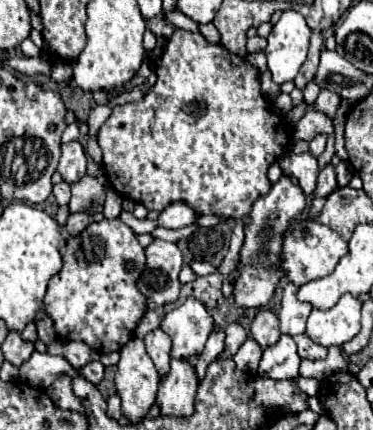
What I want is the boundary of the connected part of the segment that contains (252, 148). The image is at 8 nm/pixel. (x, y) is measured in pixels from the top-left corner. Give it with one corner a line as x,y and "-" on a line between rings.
176,29
172,33
172,37
168,39
162,55
156,59
154,69
156,69
156,75
158,75
156,85
140,101
132,101
128,105
116,105
112,109
112,115
108,117
108,121
98,131
98,145
102,149
102,157
104,157
102,163
104,163
106,177
108,177
110,185
120,195
130,197
136,203
142,203
148,211
164,211
168,205
184,201
188,207
192,207
196,211
196,215
218,215
218,217
224,217
224,219
242,219
244,215
250,213
252,203
260,195
266,195
270,191
272,183
268,179
268,169
284,153
288,153
290,145
292,145
292,141
278,141
280,129
288,137
292,135
292,125
288,125
288,121
284,117
280,117
274,111
274,107
270,105
270,101
262,95
262,89
260,89
260,69
254,67
244,55
230,53
222,43
210,43
202,33
192,33
192,31
184,31
184,29

